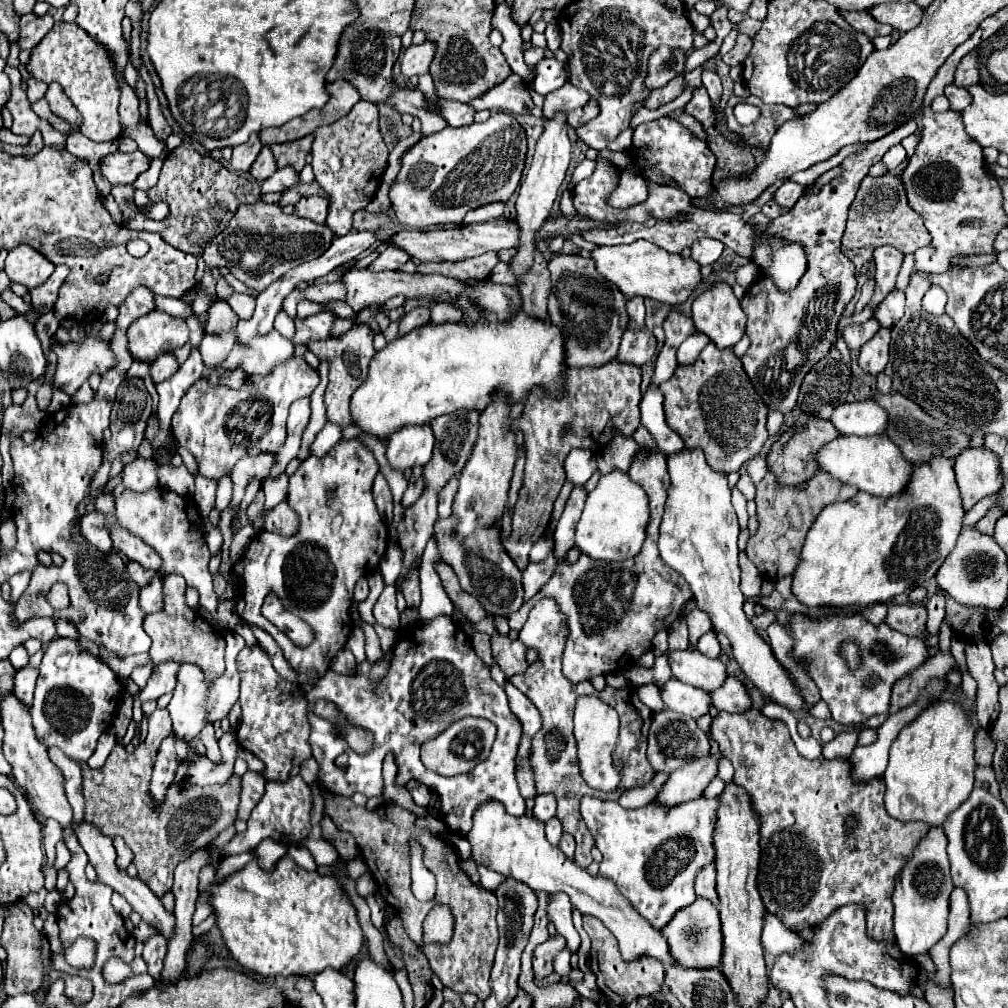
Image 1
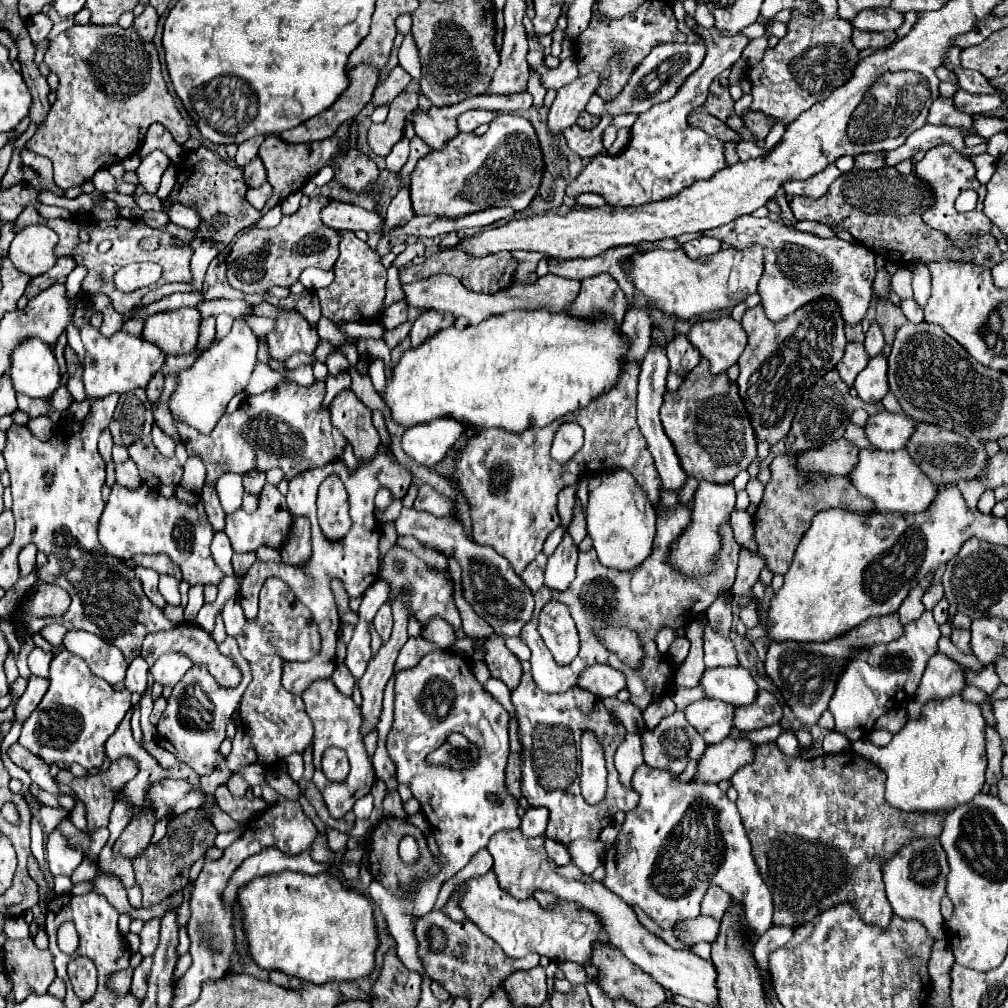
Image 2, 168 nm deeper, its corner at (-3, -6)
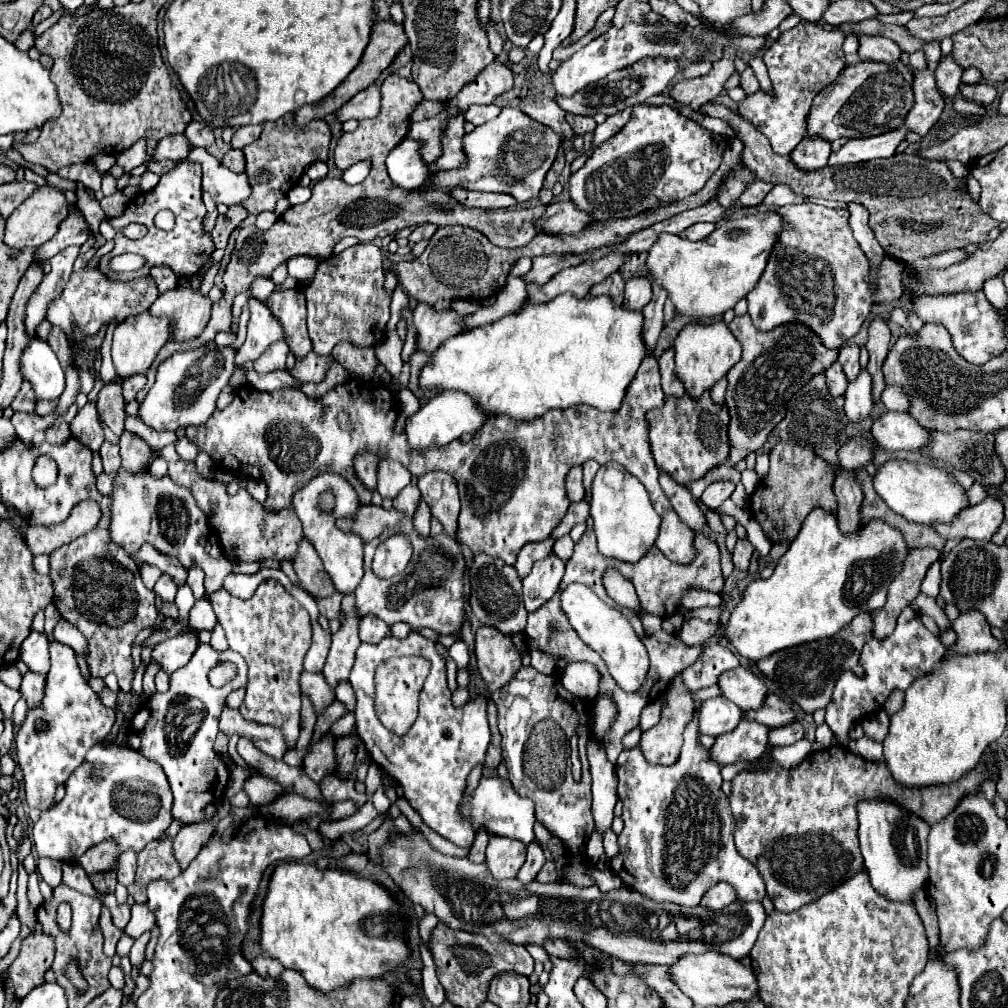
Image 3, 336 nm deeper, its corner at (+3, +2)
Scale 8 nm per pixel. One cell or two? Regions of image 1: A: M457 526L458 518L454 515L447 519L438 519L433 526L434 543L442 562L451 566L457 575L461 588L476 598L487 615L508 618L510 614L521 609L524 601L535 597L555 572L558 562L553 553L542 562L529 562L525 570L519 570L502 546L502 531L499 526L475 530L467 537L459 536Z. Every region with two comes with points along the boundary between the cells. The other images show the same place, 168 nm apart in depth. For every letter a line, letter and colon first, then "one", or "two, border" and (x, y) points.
A: two, border (522, 570), (521, 585), (524, 600)

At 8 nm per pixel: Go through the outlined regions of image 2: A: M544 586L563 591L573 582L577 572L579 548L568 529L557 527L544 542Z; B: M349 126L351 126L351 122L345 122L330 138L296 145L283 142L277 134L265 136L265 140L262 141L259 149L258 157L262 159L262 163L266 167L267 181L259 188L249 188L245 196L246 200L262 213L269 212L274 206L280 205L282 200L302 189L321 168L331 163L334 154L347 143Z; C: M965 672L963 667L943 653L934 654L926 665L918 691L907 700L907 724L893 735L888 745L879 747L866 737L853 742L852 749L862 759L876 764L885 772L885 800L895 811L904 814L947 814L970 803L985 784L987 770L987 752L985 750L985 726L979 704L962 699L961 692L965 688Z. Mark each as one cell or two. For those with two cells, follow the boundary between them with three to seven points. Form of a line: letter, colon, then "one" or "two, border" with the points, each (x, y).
A: two, border (565, 529), (555, 549), (545, 558)
B: two, border (267, 180), (272, 187), (272, 193), (262, 210)
C: two, border (960, 695), (955, 694), (944, 699), (931, 700), (923, 707), (918, 717), (907, 721)

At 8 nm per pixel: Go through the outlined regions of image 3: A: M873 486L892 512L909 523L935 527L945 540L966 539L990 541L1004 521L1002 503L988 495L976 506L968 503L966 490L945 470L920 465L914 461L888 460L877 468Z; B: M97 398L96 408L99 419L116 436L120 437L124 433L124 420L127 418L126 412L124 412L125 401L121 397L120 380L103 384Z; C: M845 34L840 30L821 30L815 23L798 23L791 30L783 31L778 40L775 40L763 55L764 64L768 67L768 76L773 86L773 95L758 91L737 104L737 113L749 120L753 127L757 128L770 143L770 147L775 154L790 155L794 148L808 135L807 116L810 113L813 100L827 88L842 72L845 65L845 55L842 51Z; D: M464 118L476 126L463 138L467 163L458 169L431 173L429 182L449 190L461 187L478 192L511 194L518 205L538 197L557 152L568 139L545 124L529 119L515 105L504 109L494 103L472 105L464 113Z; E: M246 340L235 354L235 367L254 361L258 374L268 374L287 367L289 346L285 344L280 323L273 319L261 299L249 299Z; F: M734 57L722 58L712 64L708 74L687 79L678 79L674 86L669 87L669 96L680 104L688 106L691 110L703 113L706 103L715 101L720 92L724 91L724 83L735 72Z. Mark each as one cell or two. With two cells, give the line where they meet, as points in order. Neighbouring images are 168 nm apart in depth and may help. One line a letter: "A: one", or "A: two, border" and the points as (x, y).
A: two, border (971, 505), (966, 507), (952, 522), (945, 525), (937, 523), (934, 526)
B: one
C: one
D: two, border (502, 109), (493, 119), (476, 127)
E: two, border (283, 340), (279, 339), (272, 343), (255, 361)
F: one

